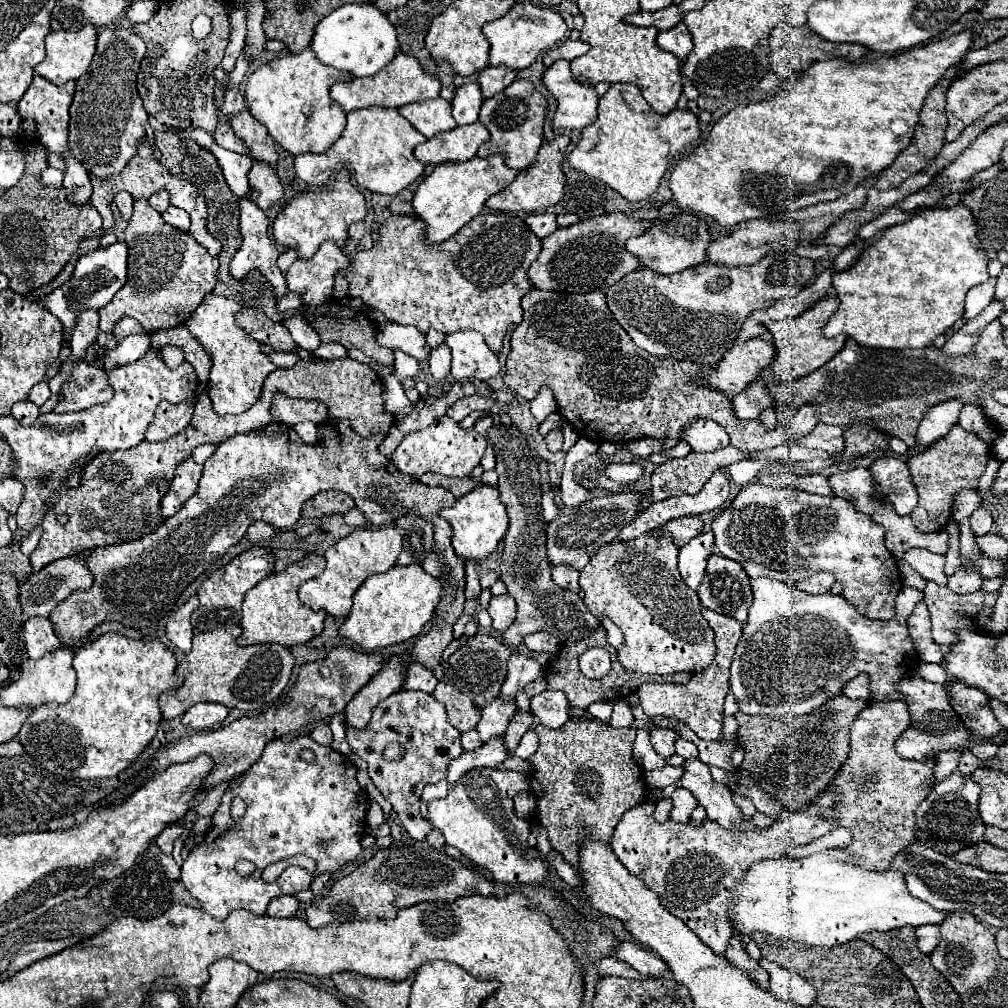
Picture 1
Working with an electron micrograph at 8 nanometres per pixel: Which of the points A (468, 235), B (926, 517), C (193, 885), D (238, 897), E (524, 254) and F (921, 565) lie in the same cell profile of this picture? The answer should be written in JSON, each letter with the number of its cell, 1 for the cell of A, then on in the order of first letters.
{"A":1,"B":2,"C":3,"D":3,"E":1,"F":4}

